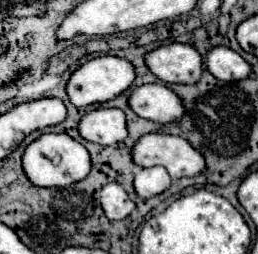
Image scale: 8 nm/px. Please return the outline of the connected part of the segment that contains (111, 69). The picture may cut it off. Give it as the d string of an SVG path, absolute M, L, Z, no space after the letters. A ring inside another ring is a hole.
M102 55L86 61L68 81L68 97L76 107L104 103L124 93L136 79L128 59Z

